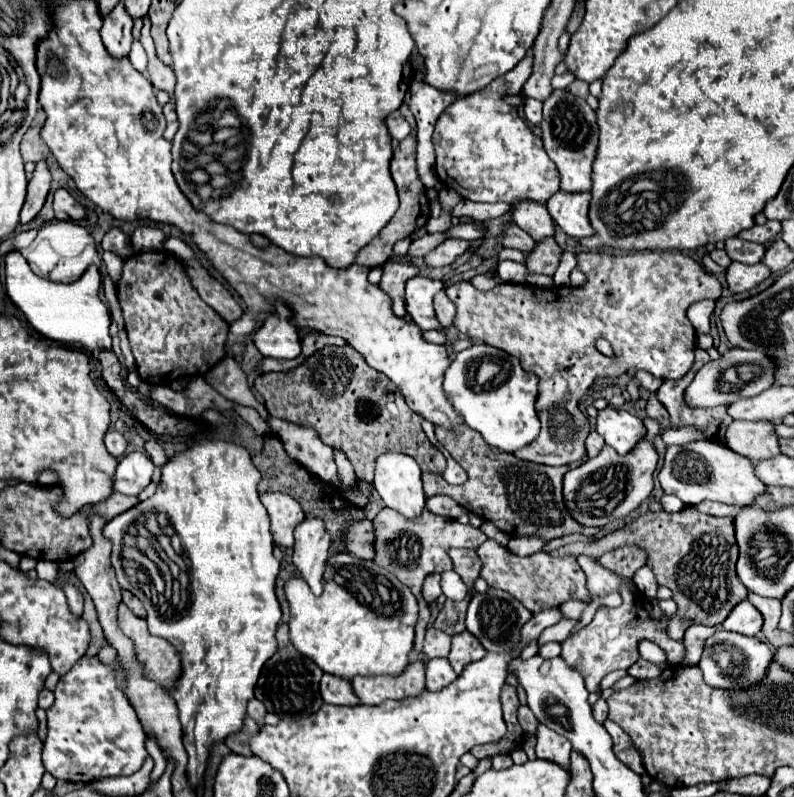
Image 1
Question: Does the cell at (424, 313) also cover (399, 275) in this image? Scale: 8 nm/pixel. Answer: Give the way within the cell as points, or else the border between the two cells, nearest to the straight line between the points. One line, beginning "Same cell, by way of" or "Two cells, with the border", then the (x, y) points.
Two cells, with the border (408, 318), (408, 311), (406, 310), (405, 287), (410, 278), (413, 278), (414, 276), (417, 276), (422, 273)

